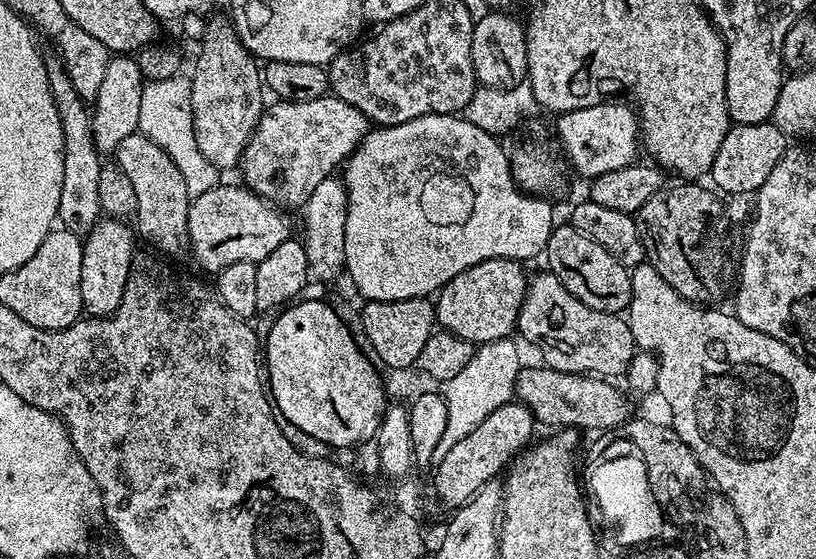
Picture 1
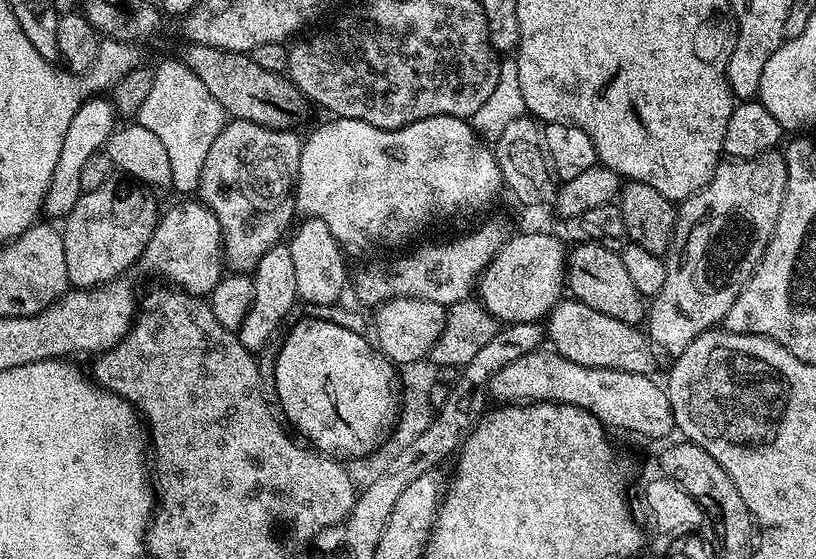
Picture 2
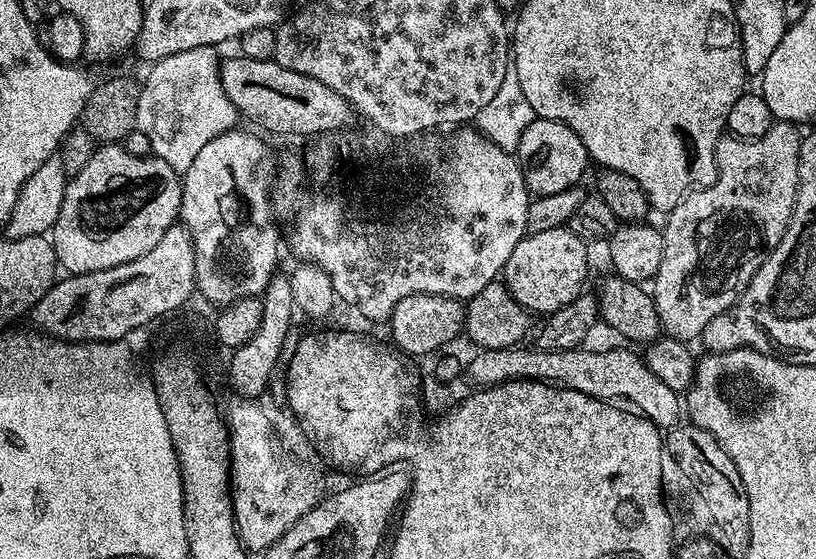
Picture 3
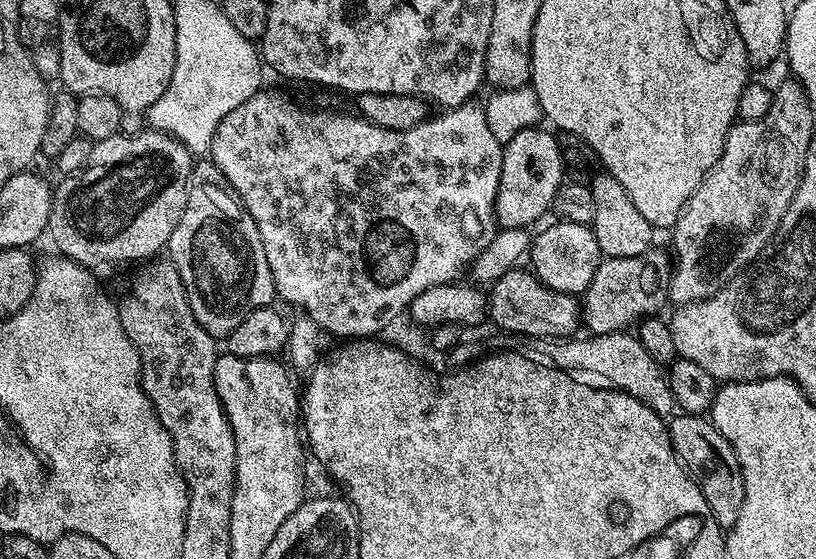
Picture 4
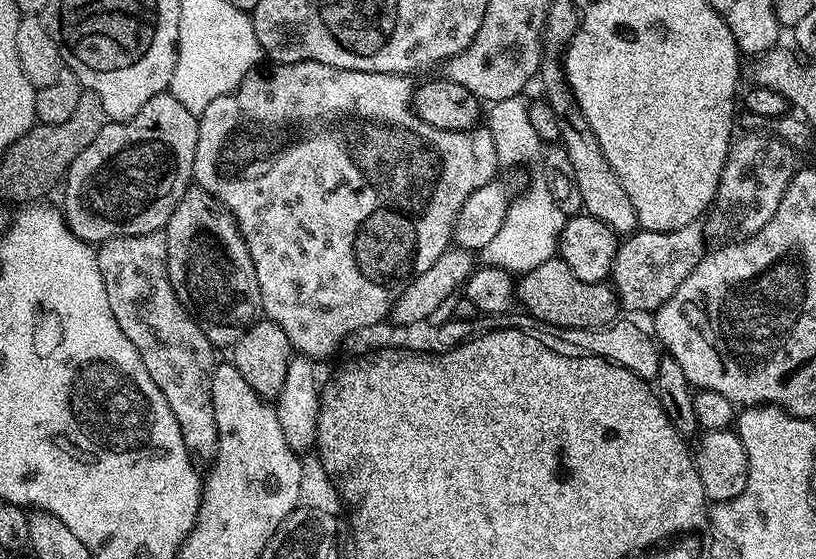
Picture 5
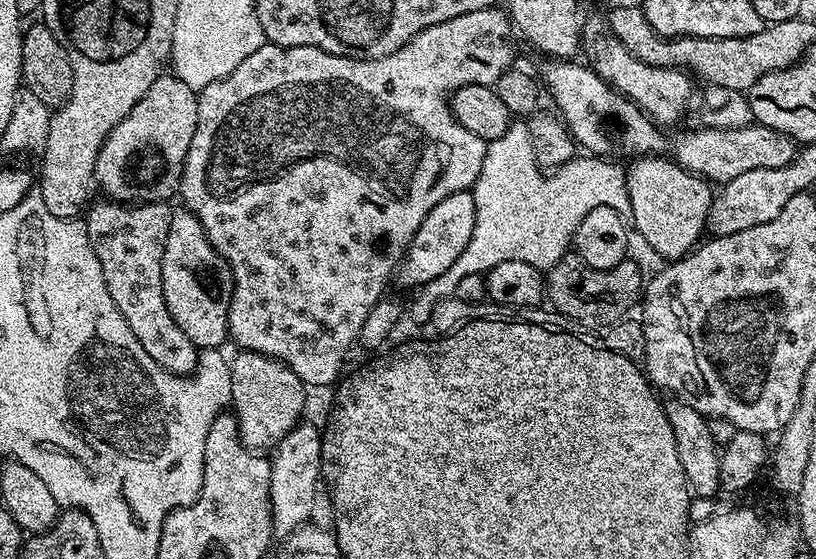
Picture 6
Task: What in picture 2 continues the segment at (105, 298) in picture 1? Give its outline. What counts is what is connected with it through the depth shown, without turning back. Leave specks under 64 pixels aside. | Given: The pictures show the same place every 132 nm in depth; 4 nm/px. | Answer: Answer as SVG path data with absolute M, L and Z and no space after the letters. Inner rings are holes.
M109 182L100 186L98 190L83 193L78 198L74 210L70 210L70 214L63 217L66 270L68 271L68 283L73 289L99 288L100 285L108 284L111 280L121 279L125 275L124 271L135 260L139 261L143 257L144 247L154 234L158 211L156 212L156 200L151 196L153 193L136 182L116 183Z

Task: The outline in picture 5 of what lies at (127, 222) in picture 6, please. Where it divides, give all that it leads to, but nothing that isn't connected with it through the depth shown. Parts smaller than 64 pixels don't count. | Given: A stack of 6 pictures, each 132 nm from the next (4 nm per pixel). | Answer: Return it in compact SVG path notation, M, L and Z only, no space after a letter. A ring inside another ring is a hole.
M159 231L110 238L96 248L96 257L102 282L106 282L110 310L114 310L118 326L122 326L122 334L134 342L134 350L138 350L150 378L154 378L154 386L158 386L166 402L170 402L170 410L174 410L174 418L178 418L188 449L204 462L211 461L218 442L212 401L212 370L218 357L198 322L194 322L174 294L168 277L167 235Z

